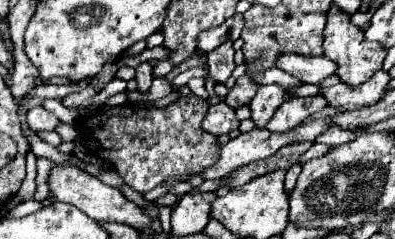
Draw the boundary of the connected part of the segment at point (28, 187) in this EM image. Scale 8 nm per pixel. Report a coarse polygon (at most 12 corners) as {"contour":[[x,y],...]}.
{"contour":[[27,153],[27,177],[19,189],[21,201],[35,193],[35,155]]}

